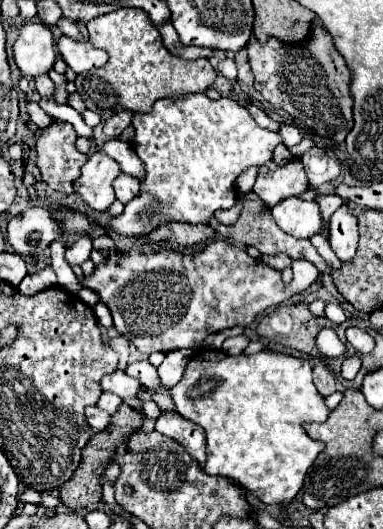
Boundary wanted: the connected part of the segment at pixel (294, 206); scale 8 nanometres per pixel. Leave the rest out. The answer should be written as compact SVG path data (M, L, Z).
M295 196L281 200L271 214L281 230L295 238L311 238L323 232L323 218L313 200L299 200Z

